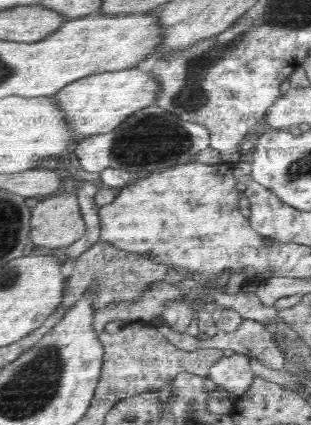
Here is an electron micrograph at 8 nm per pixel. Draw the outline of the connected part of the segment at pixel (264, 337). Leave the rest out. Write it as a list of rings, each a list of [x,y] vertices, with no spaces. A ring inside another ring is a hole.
[[[243,320],[240,327],[238,327],[236,331],[232,331],[231,333],[219,332],[217,335],[214,335],[214,337],[209,337],[208,339],[202,340],[197,339],[197,337],[189,335],[186,332],[174,332],[167,323],[162,323],[162,325],[159,325],[158,330],[172,343],[172,345],[184,351],[191,352],[196,349],[208,350],[214,348],[222,351],[230,349],[235,351],[235,353],[244,354],[248,357],[256,357],[262,365],[265,365],[270,369],[276,369],[276,371],[284,369],[284,355],[282,352],[278,351],[274,337],[267,330],[265,330],[264,324],[254,320]]]

